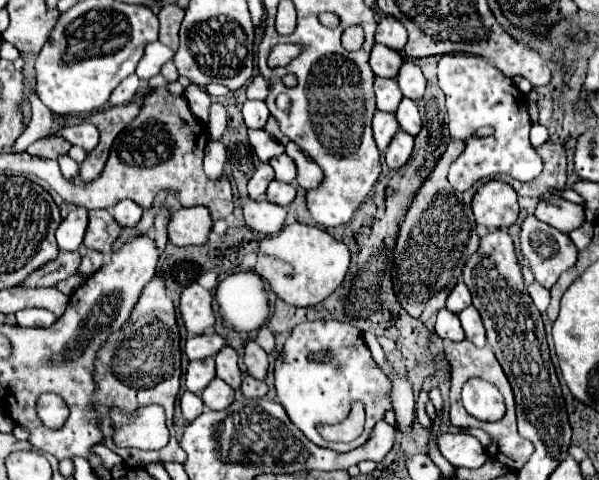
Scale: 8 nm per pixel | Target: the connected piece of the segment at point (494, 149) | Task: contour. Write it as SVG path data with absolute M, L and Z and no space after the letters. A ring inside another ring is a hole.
M448 53L438 61L438 85L446 95L450 135L452 139L466 143L466 149L452 163L448 175L448 181L456 191L468 191L476 181L496 173L506 173L518 181L532 181L540 175L542 163L528 139L532 127L528 101L512 79L504 77L486 59ZM482 125L490 125L494 133L488 137L476 137L476 131Z

